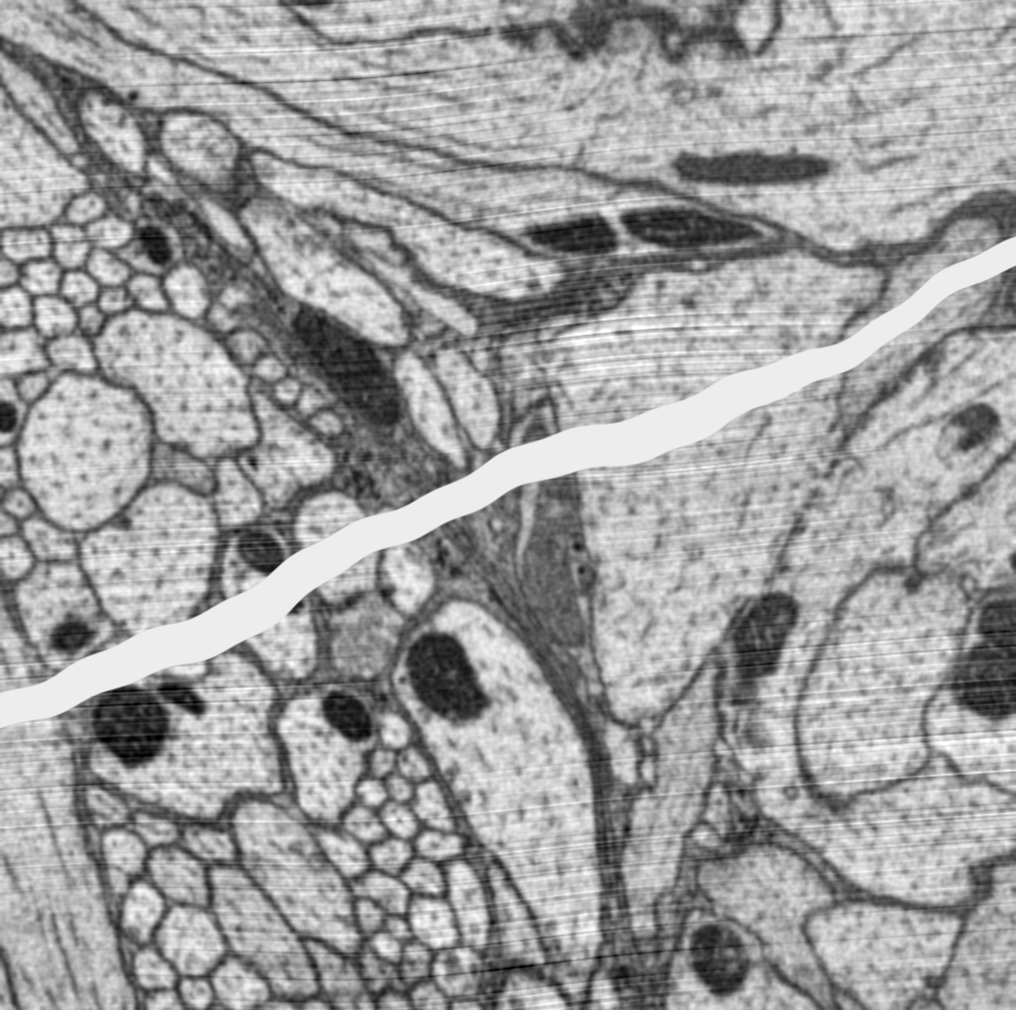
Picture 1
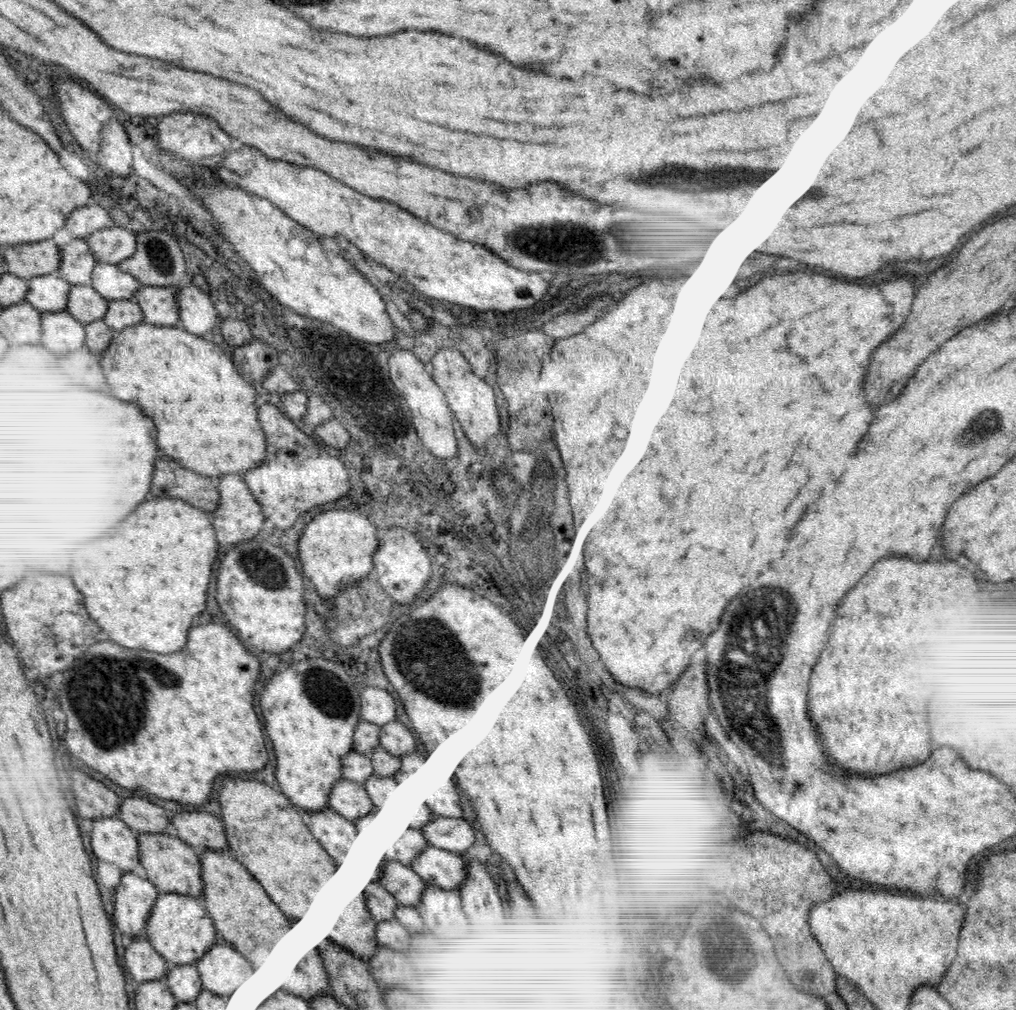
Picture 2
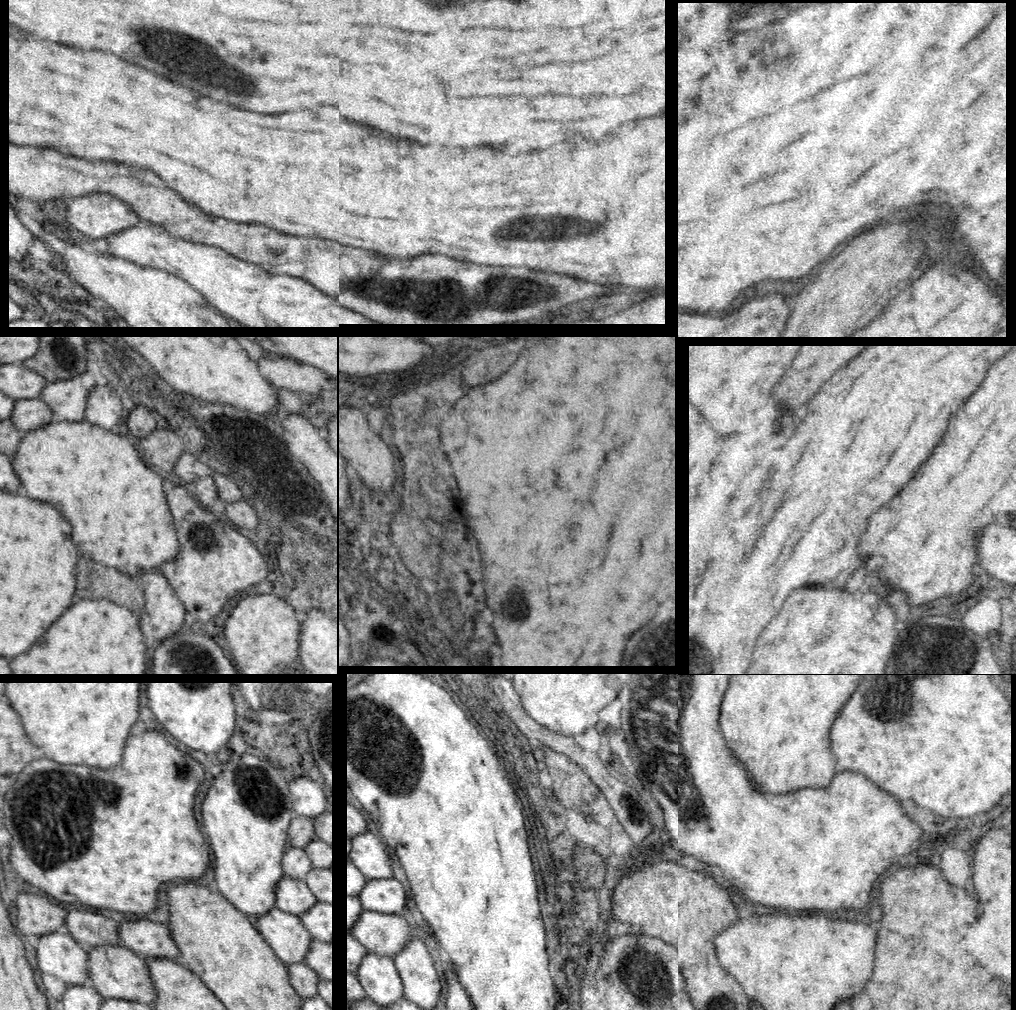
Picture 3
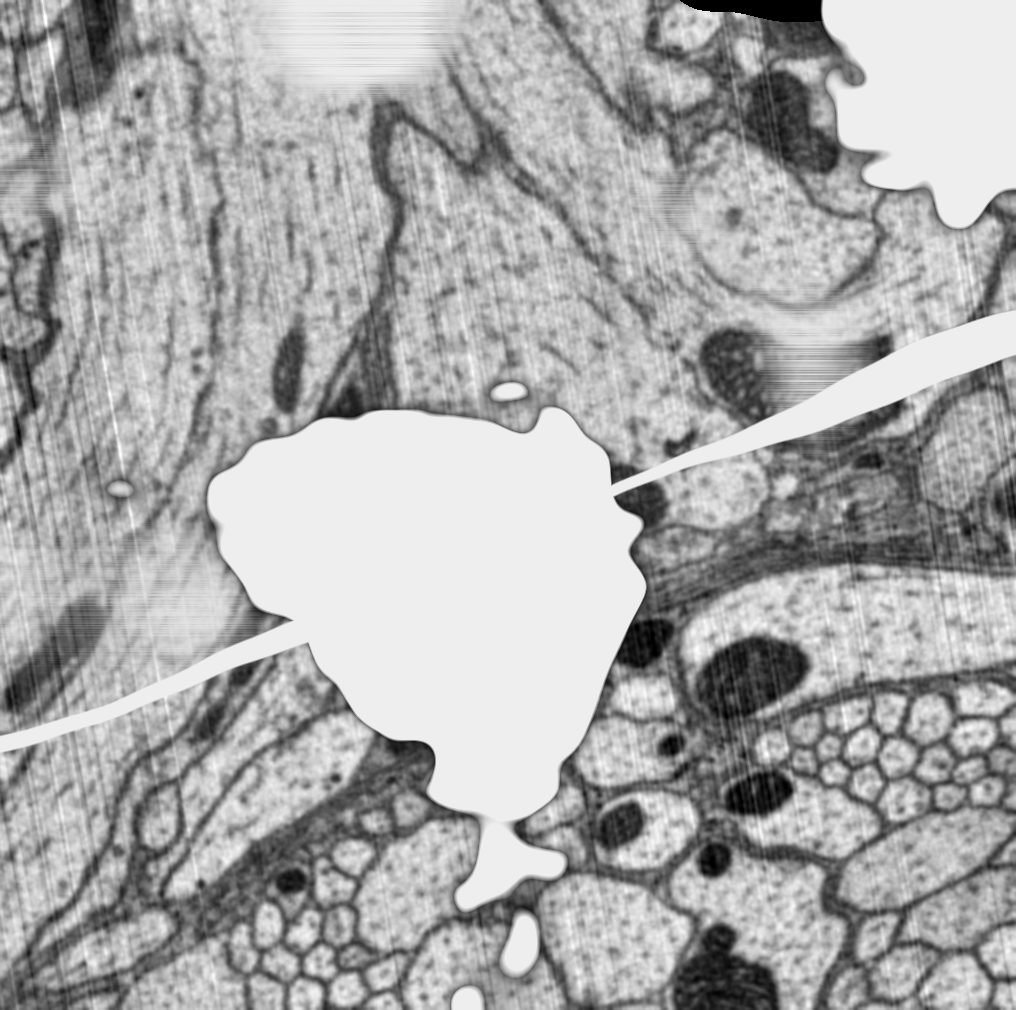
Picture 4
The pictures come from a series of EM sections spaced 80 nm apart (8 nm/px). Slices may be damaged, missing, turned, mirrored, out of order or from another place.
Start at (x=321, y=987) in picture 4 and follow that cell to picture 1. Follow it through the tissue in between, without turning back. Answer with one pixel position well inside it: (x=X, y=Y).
(x=39, y=276)

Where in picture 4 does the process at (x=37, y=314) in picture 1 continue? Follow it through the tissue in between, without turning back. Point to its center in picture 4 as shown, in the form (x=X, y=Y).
(x=346, y=991)

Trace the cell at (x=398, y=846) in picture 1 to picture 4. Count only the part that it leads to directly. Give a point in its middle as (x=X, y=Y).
(x=896, y=757)

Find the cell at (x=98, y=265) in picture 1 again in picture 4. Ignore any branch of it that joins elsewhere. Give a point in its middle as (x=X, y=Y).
(x=302, y=934)

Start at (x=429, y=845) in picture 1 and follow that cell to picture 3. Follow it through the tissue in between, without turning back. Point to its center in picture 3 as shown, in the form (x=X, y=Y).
(x=386, y=896)

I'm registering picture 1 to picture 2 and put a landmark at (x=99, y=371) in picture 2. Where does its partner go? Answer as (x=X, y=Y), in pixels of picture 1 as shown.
(x=98, y=357)

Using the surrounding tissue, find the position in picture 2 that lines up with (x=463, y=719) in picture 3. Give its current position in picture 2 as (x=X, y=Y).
(x=540, y=660)

